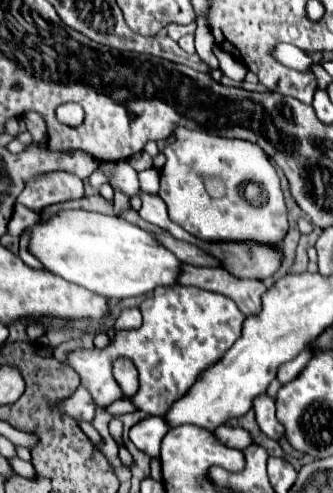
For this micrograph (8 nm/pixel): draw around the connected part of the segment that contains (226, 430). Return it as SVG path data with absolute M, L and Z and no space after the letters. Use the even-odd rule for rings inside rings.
M218 426L214 430L216 438L220 444L228 446L228 448L238 448L238 450L244 450L248 444L252 444L252 438L246 430L242 428L232 428L232 426Z

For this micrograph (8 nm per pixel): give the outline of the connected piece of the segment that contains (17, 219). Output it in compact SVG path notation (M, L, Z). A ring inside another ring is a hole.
M16 204L12 220L8 224L8 232L12 236L22 236L24 230L32 228L36 222L40 222L40 212L34 212L34 210L26 208L24 204Z

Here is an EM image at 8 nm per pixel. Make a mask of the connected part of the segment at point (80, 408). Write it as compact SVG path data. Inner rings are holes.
M80 386L68 400L62 402L62 410L64 410L66 414L70 414L72 418L76 418L76 420L92 422L96 406L94 406L94 402L90 400L88 390L84 390L84 386Z

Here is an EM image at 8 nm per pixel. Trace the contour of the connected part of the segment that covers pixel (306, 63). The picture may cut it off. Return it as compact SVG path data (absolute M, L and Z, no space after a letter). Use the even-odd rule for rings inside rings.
M278 44L274 50L274 56L278 58L278 62L282 62L294 70L308 70L314 64L314 60L308 54L304 54L300 48L296 48L292 44Z

